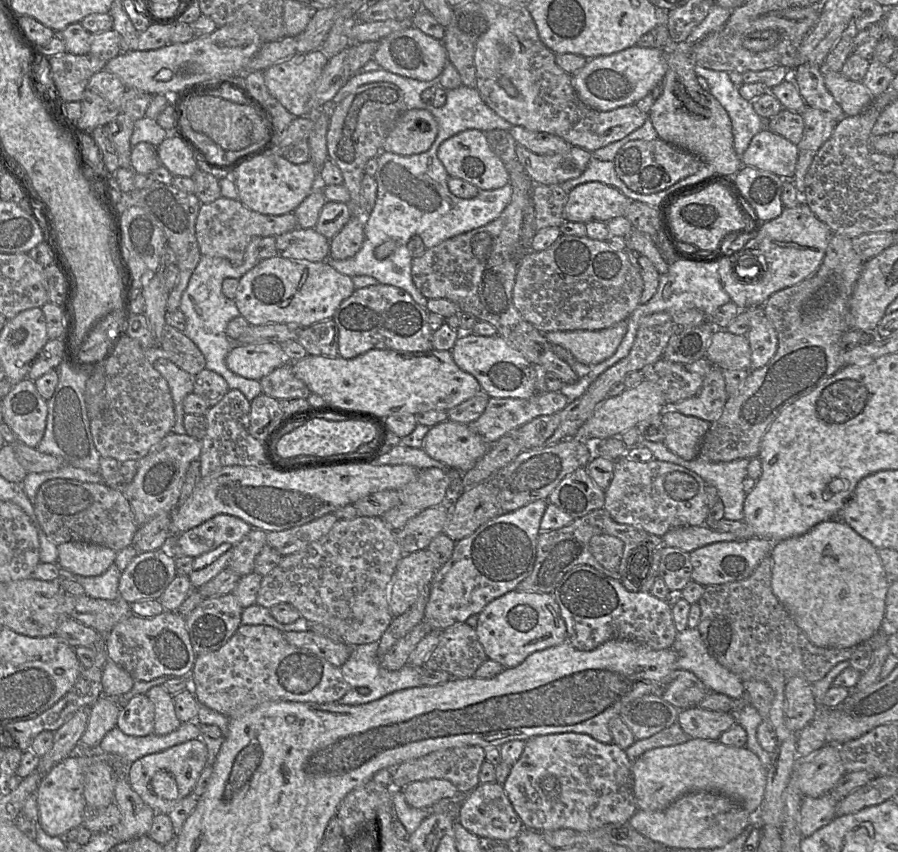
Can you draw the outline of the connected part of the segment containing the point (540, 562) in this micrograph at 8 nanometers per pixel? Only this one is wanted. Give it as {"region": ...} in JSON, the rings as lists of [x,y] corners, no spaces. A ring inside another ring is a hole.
{"region":[[[604,508],[593,510],[585,516],[575,519],[565,527],[547,532],[540,531],[532,572],[517,585],[515,590],[551,594],[565,574],[578,565],[589,565],[604,575],[620,581],[624,576],[628,575],[627,563],[629,557],[635,552],[634,549],[643,543],[647,536],[648,533],[640,528],[615,522]],[[602,534],[615,536],[623,542],[623,554],[616,570],[605,569],[597,562],[590,551],[590,539],[594,535]]]}

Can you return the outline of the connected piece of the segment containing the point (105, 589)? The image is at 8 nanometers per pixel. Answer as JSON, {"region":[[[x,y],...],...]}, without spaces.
{"region":[[[115,564],[99,576],[84,577],[74,575],[61,568],[61,578],[66,578],[79,583],[85,590],[85,595],[103,600],[115,600],[119,598],[119,581],[122,572]]]}

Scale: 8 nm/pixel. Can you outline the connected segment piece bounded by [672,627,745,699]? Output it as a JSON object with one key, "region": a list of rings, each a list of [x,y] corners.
{"region":[[[687,627],[685,630],[678,632],[672,648],[678,655],[677,669],[692,672],[710,691],[725,694],[731,699],[740,698],[745,694],[743,682],[739,677],[709,654],[697,628]]]}

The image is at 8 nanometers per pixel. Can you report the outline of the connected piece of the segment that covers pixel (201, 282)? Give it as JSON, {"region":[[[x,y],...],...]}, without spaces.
{"region":[[[254,237],[246,247],[242,264],[234,266],[229,260],[220,257],[202,255],[196,266],[188,286],[182,294],[179,310],[186,319],[184,333],[200,349],[206,360],[206,369],[221,375],[230,389],[241,391],[244,396],[252,400],[263,393],[260,381],[251,380],[233,373],[226,365],[226,357],[234,343],[226,335],[227,324],[240,316],[234,300],[228,299],[222,293],[222,282],[226,278],[240,279],[258,263],[258,246],[262,237]]]}

